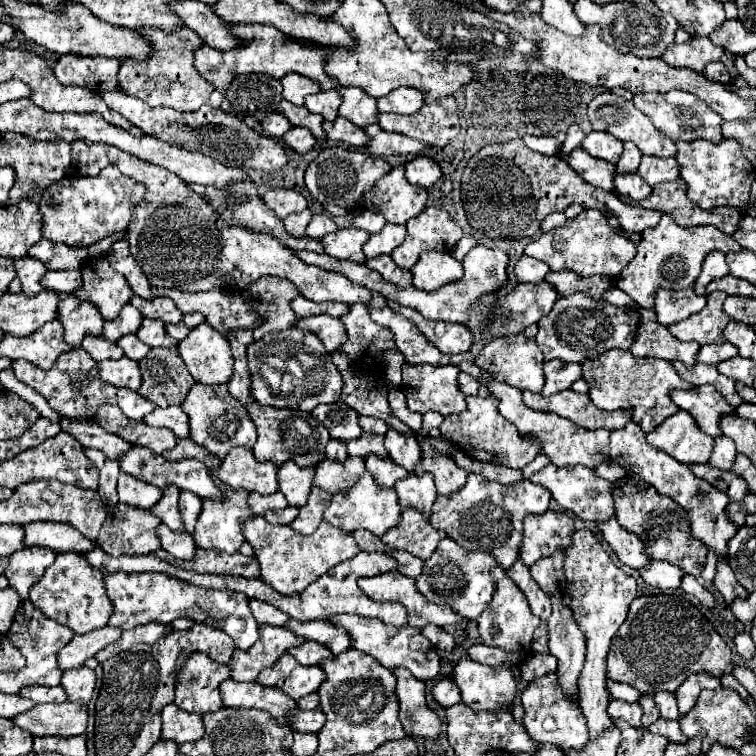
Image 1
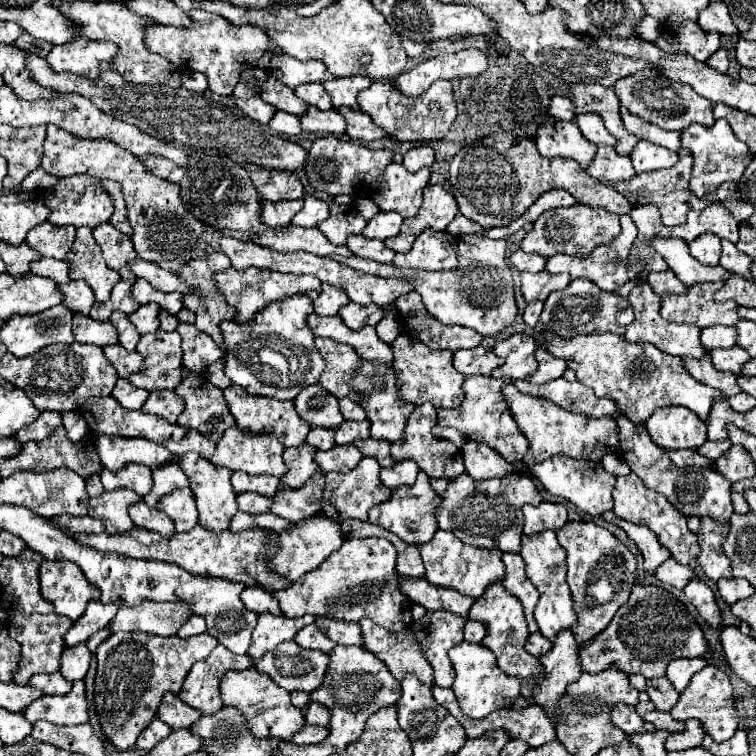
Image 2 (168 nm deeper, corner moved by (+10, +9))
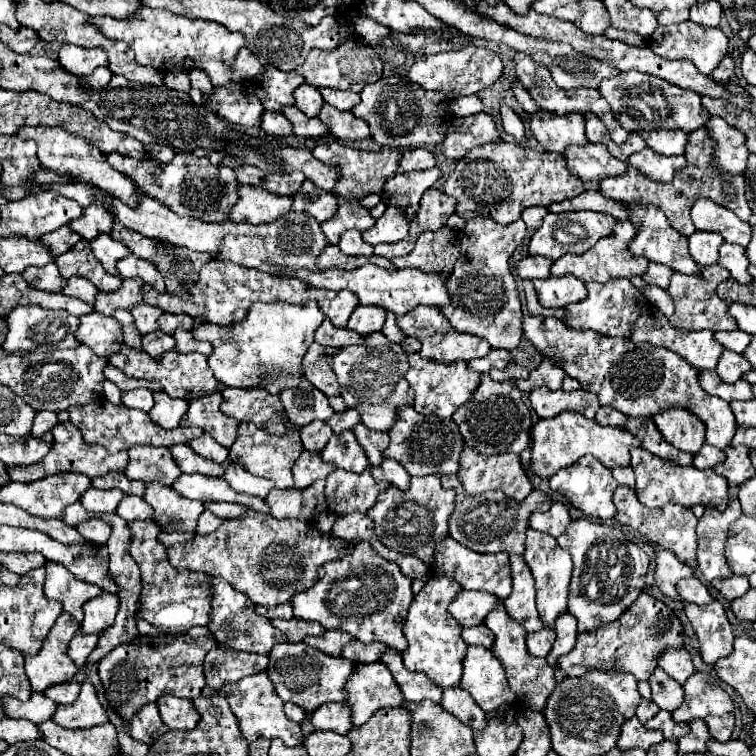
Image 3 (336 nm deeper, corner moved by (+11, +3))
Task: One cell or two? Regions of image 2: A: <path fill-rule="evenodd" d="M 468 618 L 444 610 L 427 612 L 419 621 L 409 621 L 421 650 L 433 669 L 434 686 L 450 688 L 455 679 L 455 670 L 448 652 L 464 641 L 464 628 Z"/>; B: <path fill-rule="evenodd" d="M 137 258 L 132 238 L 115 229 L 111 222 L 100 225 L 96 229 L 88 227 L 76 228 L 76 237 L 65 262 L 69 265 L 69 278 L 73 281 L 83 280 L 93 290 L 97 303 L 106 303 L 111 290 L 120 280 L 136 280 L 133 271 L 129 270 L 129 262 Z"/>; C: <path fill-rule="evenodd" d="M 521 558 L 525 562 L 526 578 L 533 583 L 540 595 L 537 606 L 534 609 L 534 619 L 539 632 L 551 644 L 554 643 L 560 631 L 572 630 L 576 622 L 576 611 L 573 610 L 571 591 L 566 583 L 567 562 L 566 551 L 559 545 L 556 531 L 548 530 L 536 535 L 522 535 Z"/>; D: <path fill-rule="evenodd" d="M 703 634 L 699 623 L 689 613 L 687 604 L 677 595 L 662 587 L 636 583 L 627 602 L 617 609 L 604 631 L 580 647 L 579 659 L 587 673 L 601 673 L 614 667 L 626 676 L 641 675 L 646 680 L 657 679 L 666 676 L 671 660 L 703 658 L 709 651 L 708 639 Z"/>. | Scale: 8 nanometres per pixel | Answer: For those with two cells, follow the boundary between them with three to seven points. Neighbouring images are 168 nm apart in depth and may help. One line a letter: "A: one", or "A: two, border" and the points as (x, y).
A: one
B: two, border (92, 229), (92, 237), (102, 252), (104, 262), (121, 279)
C: one
D: one

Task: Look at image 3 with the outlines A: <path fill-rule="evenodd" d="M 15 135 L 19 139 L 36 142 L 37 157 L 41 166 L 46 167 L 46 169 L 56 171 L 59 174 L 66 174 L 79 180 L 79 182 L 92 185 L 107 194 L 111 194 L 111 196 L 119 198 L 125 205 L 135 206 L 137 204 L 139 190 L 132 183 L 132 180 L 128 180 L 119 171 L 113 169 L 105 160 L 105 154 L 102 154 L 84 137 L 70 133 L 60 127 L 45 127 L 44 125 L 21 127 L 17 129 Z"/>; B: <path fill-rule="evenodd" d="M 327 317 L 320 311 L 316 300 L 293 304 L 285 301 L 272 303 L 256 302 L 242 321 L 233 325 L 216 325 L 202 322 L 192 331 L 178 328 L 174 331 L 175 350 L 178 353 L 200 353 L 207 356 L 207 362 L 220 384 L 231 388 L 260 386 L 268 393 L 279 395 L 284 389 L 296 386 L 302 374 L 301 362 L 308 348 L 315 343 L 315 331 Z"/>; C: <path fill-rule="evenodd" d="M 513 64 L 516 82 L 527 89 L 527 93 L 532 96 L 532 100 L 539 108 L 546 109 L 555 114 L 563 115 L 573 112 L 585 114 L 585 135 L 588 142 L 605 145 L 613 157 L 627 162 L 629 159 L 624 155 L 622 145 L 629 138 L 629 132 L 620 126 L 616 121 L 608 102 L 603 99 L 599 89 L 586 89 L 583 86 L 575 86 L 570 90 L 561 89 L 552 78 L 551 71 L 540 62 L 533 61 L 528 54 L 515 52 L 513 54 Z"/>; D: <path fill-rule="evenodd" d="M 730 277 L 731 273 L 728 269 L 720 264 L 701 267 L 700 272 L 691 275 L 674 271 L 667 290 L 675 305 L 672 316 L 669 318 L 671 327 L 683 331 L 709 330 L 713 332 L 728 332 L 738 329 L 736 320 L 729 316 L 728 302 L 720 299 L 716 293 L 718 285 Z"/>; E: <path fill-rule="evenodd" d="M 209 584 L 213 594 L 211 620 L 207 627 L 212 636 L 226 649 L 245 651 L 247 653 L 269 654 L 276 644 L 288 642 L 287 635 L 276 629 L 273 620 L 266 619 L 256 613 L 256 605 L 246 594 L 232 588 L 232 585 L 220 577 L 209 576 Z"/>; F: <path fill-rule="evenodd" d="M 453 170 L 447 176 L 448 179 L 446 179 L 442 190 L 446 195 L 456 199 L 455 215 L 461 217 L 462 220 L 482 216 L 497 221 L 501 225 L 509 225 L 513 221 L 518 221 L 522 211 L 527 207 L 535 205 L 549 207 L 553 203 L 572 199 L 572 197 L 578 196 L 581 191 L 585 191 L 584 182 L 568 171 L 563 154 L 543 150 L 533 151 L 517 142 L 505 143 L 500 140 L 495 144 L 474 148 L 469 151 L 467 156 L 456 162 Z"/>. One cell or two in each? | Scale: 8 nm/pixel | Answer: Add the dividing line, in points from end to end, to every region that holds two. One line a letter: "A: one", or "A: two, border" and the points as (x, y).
A: one
B: two, border (191, 331), (191, 334), (196, 339), (206, 341), (210, 345), (211, 351), (206, 355)
C: two, border (585, 114), (589, 111), (591, 112), (603, 124), (609, 136), (621, 145)
D: one
E: one
F: one

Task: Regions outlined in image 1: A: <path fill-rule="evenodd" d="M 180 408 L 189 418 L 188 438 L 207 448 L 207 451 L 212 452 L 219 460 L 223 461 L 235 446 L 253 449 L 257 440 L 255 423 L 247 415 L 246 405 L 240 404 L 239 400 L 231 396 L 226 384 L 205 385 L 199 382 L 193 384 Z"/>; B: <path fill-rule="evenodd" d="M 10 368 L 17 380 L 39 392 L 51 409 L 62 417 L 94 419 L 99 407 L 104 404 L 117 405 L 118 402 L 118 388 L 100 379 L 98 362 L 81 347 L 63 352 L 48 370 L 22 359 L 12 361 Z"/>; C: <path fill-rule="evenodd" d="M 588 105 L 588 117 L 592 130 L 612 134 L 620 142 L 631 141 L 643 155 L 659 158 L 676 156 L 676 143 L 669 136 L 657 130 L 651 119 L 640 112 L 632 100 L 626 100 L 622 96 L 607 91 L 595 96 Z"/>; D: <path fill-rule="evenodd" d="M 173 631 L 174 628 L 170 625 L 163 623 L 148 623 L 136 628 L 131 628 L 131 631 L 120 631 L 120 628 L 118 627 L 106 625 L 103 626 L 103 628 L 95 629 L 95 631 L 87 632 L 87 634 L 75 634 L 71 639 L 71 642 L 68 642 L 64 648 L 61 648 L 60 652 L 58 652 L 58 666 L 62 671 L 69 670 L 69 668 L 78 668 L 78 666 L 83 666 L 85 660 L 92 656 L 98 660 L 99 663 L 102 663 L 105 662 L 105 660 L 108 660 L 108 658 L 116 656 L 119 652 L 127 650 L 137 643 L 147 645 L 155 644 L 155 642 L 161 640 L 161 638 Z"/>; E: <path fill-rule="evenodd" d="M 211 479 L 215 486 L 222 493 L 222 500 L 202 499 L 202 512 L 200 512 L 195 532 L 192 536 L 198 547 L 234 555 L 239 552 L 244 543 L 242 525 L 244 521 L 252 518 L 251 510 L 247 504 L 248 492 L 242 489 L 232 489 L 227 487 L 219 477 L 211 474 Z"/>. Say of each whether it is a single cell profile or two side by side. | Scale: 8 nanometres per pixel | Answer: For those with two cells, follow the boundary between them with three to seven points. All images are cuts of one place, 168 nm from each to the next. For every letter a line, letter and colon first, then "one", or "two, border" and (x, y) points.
A: one
B: one
C: one
D: two, border (122, 631), (114, 642), (108, 643), (94, 657)
E: one

